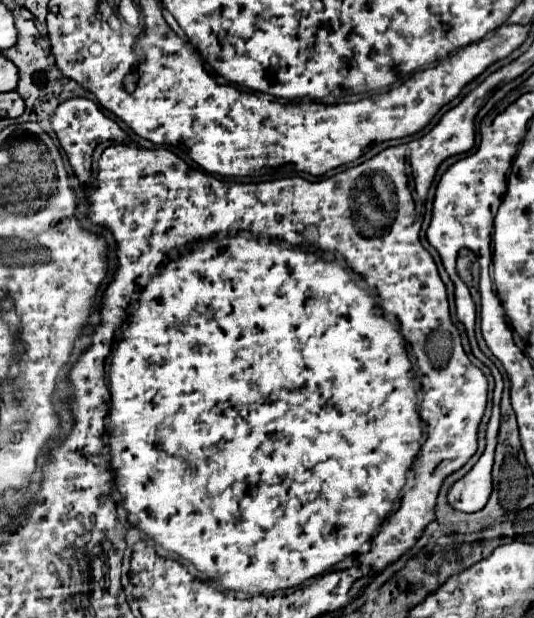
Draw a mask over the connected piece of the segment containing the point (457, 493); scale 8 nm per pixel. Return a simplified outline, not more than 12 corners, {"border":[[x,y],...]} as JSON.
{"border":[[500,421],[488,423],[486,451],[448,493],[464,513],[480,511],[492,493]]}

